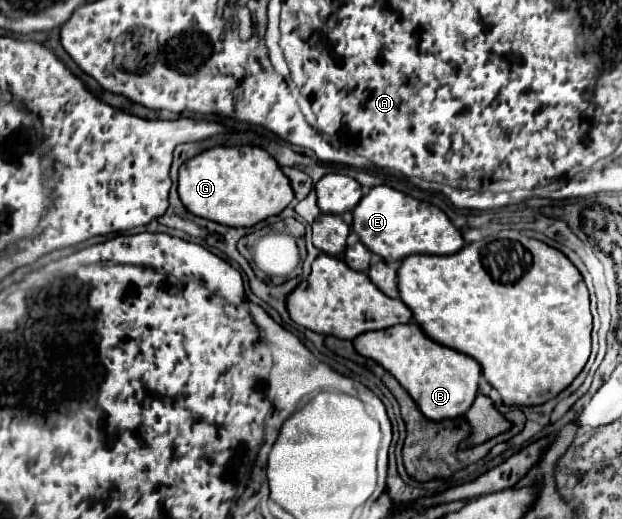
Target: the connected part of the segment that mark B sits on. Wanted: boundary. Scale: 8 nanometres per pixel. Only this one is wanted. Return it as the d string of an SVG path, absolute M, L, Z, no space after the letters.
M415 321L381 331L367 331L359 335L353 345L359 355L383 365L407 389L419 411L431 421L461 417L475 401L481 365L451 347L435 343Z

